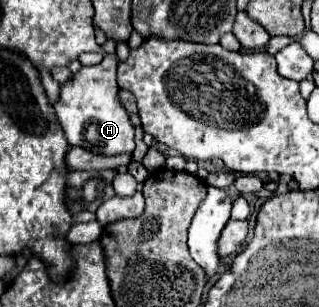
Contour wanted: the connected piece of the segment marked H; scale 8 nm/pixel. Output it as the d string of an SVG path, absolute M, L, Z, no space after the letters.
M107 55L99 65L81 67L61 85L59 99L55 103L57 119L71 145L89 149L97 155L119 155L133 153L135 149L135 127L131 125L129 113L119 101L117 85L117 55Z

